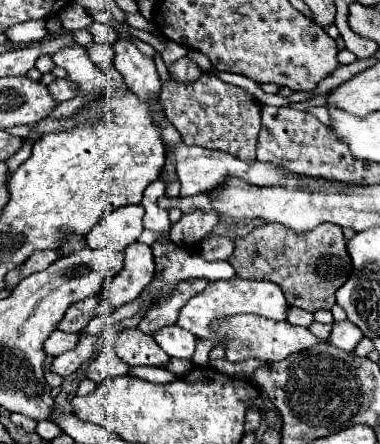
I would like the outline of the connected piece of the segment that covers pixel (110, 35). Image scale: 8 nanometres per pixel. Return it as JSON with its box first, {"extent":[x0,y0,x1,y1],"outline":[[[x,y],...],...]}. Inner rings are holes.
{"extent":[89,21,119,45],"outline":[[[93,21],[93,23],[89,25],[89,31],[93,33],[93,41],[97,41],[97,43],[115,45],[117,39],[119,39],[119,33],[117,33],[113,27],[103,25],[103,23],[97,23],[97,21]]]}

